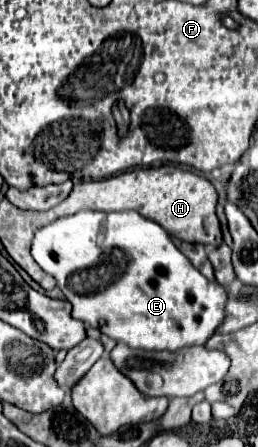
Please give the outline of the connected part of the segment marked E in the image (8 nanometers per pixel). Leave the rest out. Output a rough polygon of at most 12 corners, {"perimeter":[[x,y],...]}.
{"perimeter":[[79,211],[31,255],[131,349],[205,345],[227,291],[137,211]]}

